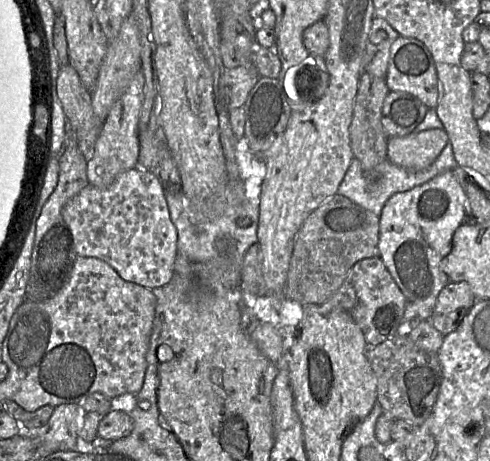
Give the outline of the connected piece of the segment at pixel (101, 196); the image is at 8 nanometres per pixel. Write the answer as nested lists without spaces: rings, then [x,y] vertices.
[[[135,167],[120,173],[107,189],[89,184],[61,210],[78,256],[95,257],[109,264],[126,281],[157,291],[172,278],[177,257],[177,231],[172,223],[165,190],[154,171]]]

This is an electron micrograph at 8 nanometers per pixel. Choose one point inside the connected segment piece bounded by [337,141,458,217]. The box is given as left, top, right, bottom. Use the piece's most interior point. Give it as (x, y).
(371, 189)

